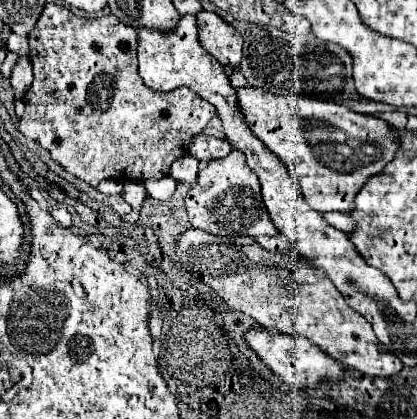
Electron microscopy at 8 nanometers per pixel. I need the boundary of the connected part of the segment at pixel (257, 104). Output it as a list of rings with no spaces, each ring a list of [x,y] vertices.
[[[254,87],[236,89],[236,93],[240,109],[250,123],[248,127],[270,151],[284,159],[284,165],[314,211],[352,211],[358,191],[370,177],[384,171],[398,149],[398,137],[386,121],[350,111],[334,101],[310,99],[304,95],[276,97]]]

